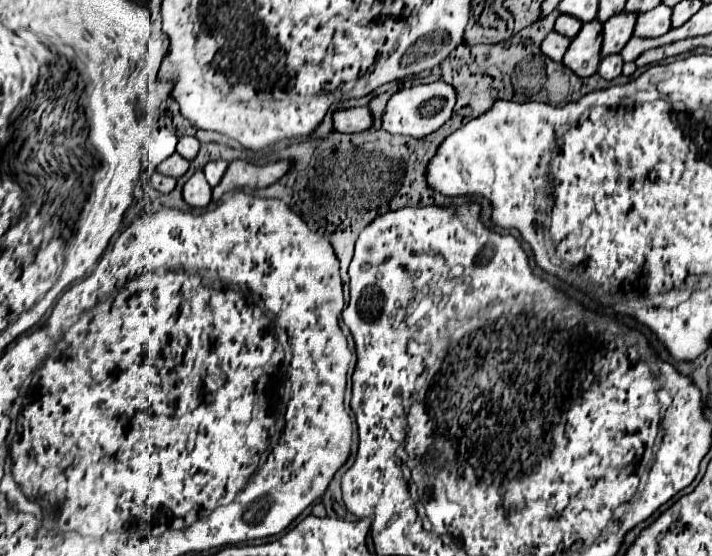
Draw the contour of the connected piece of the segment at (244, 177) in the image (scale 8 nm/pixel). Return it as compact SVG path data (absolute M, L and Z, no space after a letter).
M233 160L219 186L213 188L213 200L219 200L225 192L235 188L267 188L275 184L287 172L287 168L291 168L291 160L277 160L263 166L245 160Z

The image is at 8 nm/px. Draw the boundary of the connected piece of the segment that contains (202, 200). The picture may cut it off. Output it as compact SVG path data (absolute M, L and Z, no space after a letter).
M199 170L195 172L185 188L183 188L183 198L191 208L205 208L211 202L211 186L205 180L205 174Z

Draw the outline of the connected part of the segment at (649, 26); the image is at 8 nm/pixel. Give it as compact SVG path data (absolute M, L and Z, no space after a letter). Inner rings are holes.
M661 4L653 8L651 12L637 16L633 36L635 38L657 38L669 32L669 28L671 28L671 8Z

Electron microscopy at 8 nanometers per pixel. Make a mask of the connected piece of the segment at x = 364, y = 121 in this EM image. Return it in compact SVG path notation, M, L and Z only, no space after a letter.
M345 108L333 112L333 130L335 132L363 132L371 126L371 114L369 108Z

